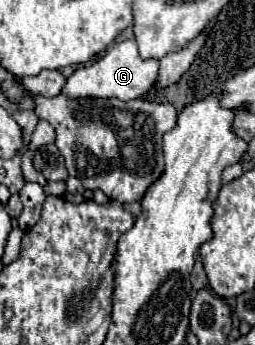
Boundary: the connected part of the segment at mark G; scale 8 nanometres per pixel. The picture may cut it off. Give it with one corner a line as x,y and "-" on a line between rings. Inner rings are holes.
122,40
114,44
102,58
98,58
90,66
78,66
76,72
66,78
66,86
62,94
70,94
70,98
118,98
118,100
134,100
148,94
154,86
158,74
158,60
142,60
138,54
136,40

